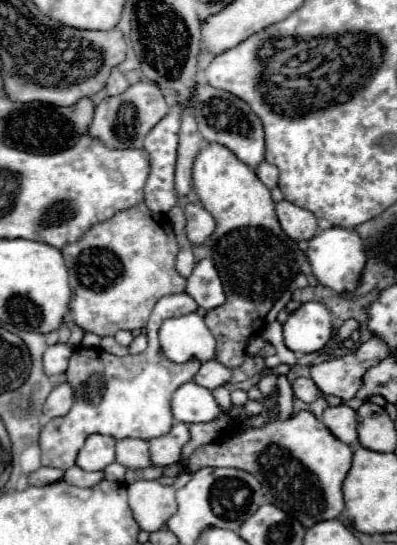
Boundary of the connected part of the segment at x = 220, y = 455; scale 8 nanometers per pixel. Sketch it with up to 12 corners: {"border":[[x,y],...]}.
{"border":[[274,406],[186,468],[250,472],[306,528],[344,510],[352,464],[312,412]]}

